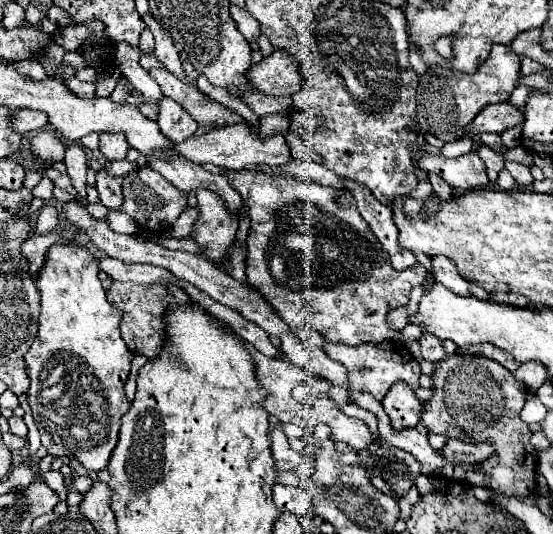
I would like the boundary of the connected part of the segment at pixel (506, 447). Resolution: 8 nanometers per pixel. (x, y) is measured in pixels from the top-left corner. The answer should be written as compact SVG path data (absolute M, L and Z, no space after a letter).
M446 357L436 363L434 395L424 403L422 423L430 433L458 437L470 443L492 443L496 453L482 463L490 487L496 493L528 497L536 495L536 449L530 443L532 431L520 419L526 403L526 387L494 361L458 361Z

